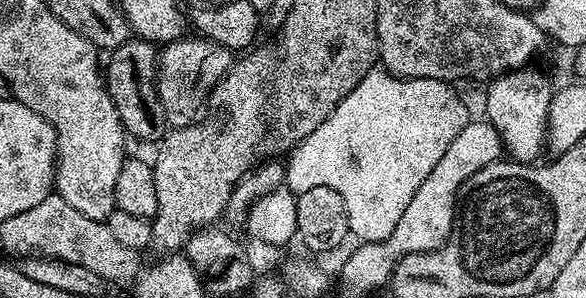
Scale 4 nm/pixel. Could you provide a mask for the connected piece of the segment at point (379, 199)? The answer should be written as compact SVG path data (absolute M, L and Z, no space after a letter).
M375 66L368 74L332 110L332 114L308 138L304 138L297 148L289 153L284 164L284 184L291 192L297 194L304 190L312 190L312 186L328 186L344 198L344 210L348 210L348 226L350 236L362 242L386 240L392 230L396 230L396 222L400 222L400 214L412 202L412 194L428 178L432 166L440 162L444 150L448 150L452 140L460 130L472 120L466 113L466 104L453 92L451 85L444 80L432 78L412 78L407 80L401 76L393 76L390 72Z

